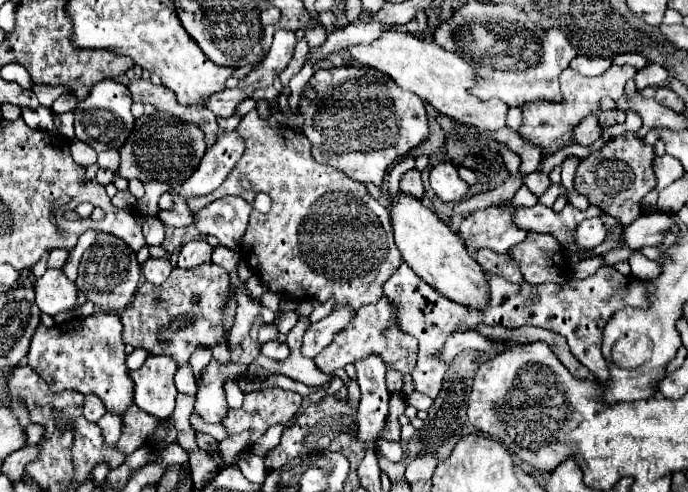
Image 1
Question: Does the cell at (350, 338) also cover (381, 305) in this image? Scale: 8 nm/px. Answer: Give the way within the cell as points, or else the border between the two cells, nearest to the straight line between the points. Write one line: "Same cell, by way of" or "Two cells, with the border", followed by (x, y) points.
Same cell, by way of (380, 324)

